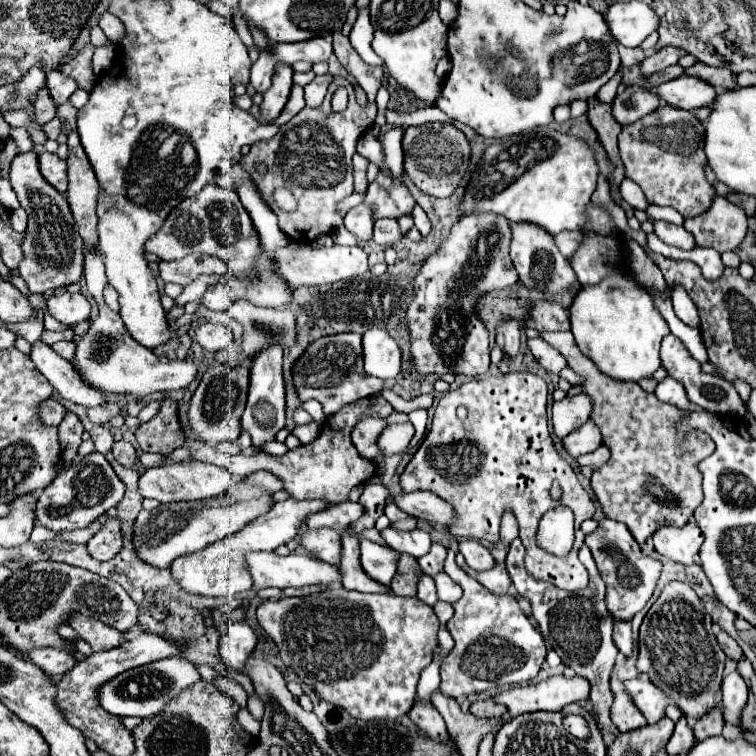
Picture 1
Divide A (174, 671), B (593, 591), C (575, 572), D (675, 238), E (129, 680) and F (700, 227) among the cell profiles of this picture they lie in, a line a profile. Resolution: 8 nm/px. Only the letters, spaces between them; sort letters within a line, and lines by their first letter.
A E
B
C
D
F

